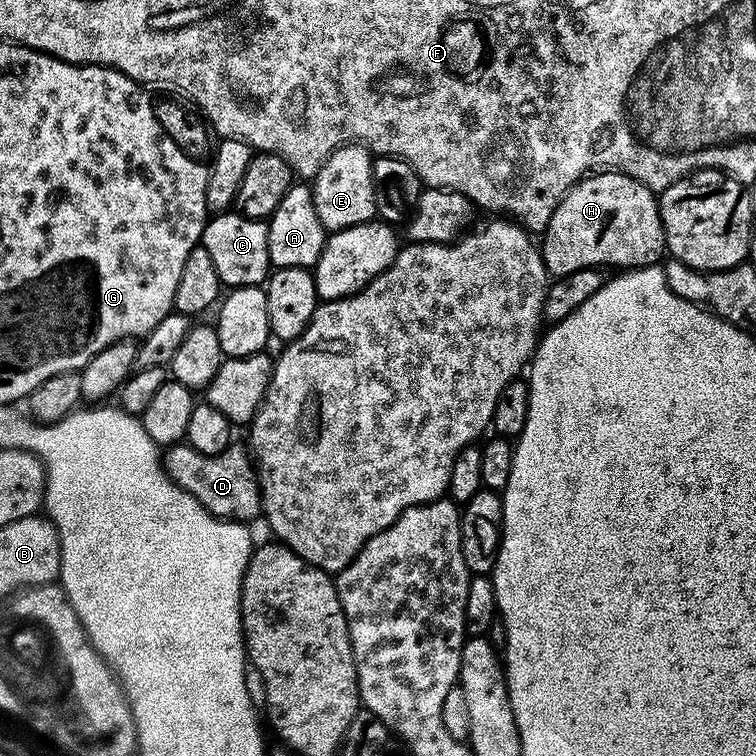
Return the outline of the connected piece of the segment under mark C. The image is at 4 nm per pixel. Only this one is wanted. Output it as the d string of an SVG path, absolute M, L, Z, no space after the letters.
M225 210L213 215L204 225L200 244L210 253L218 278L225 289L254 288L263 285L270 275L268 225L265 221L246 218L241 212Z

